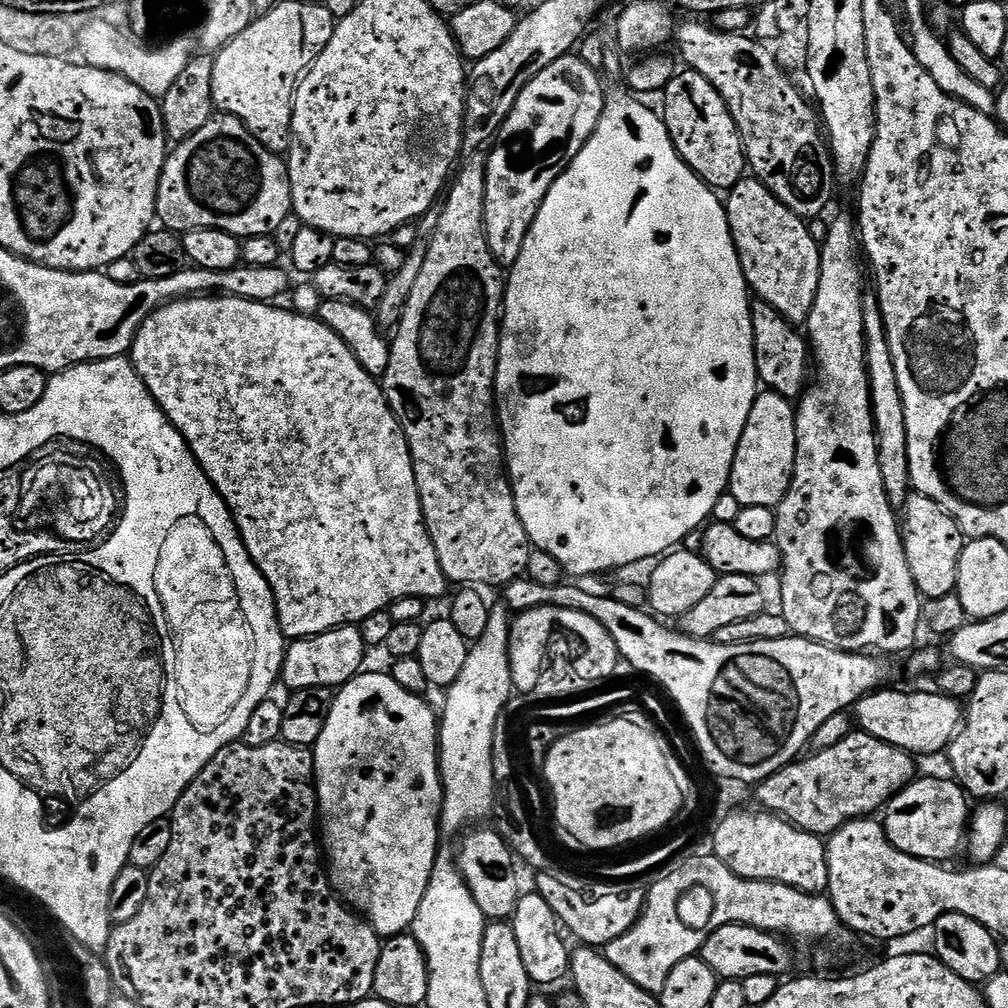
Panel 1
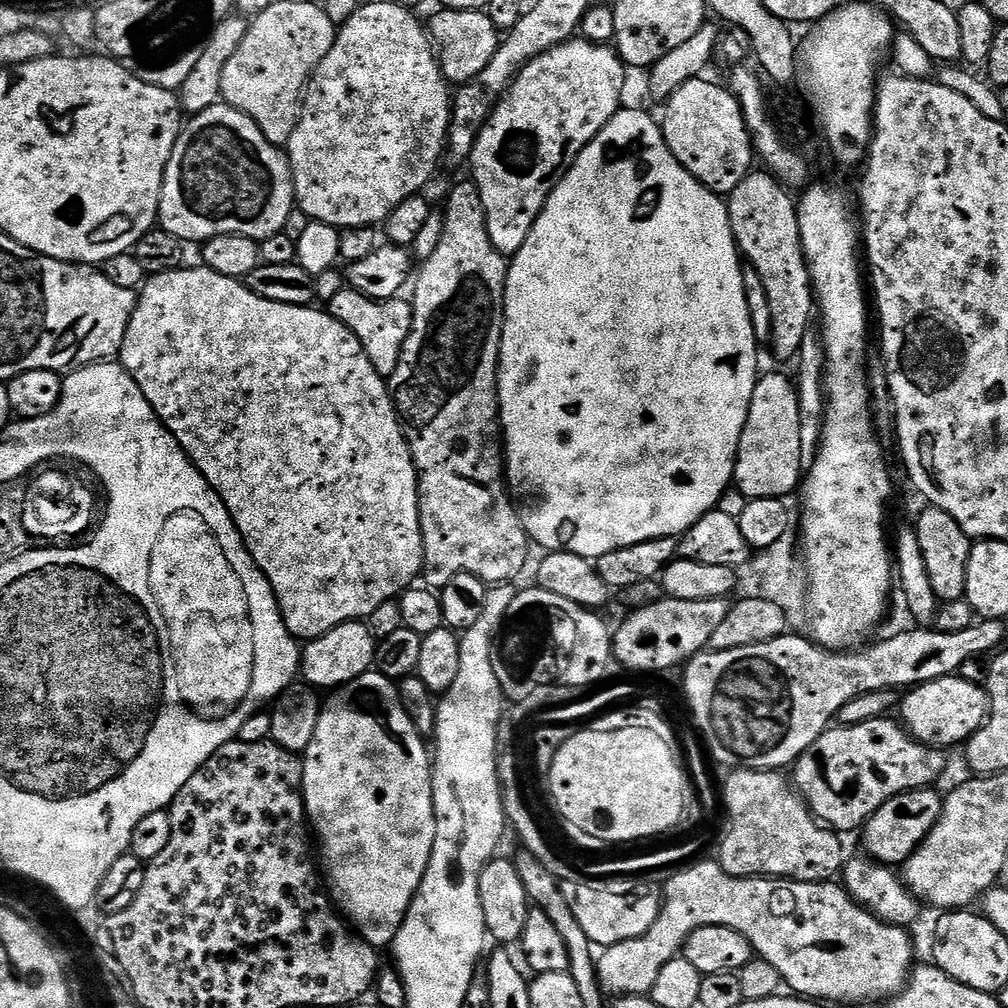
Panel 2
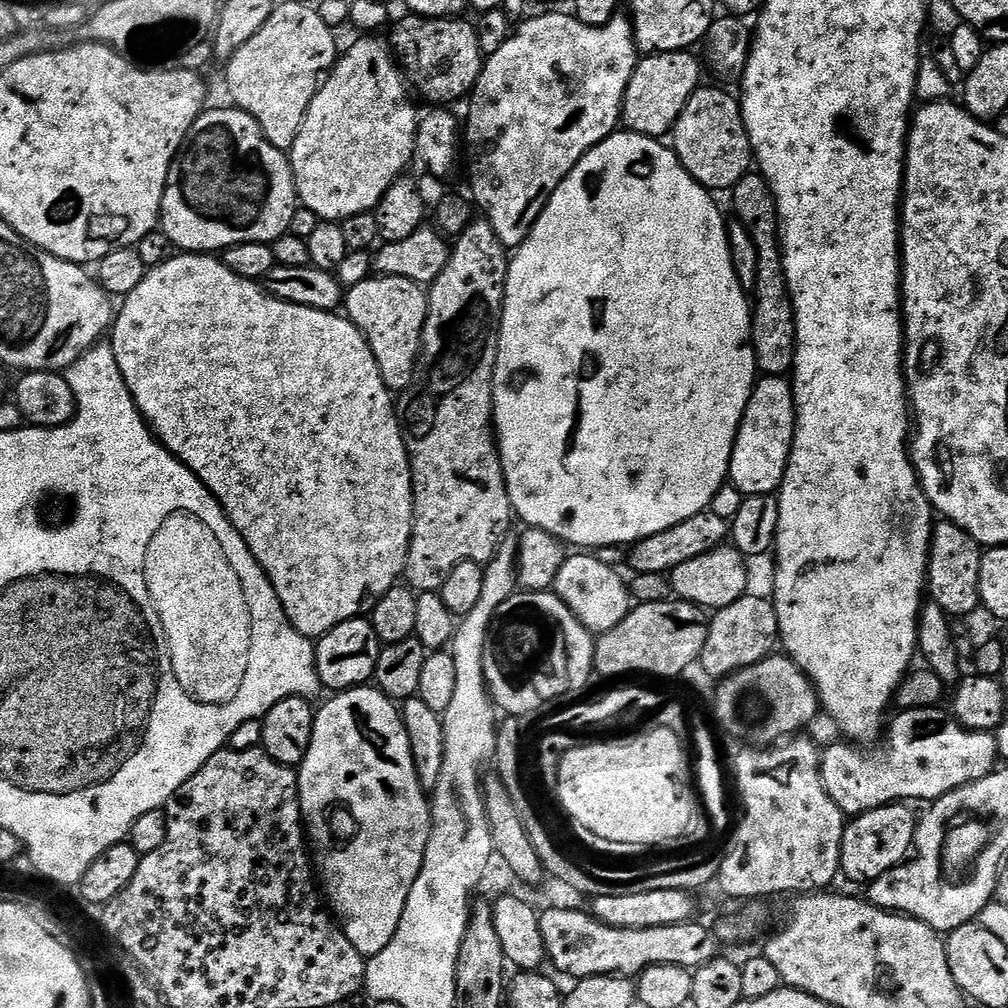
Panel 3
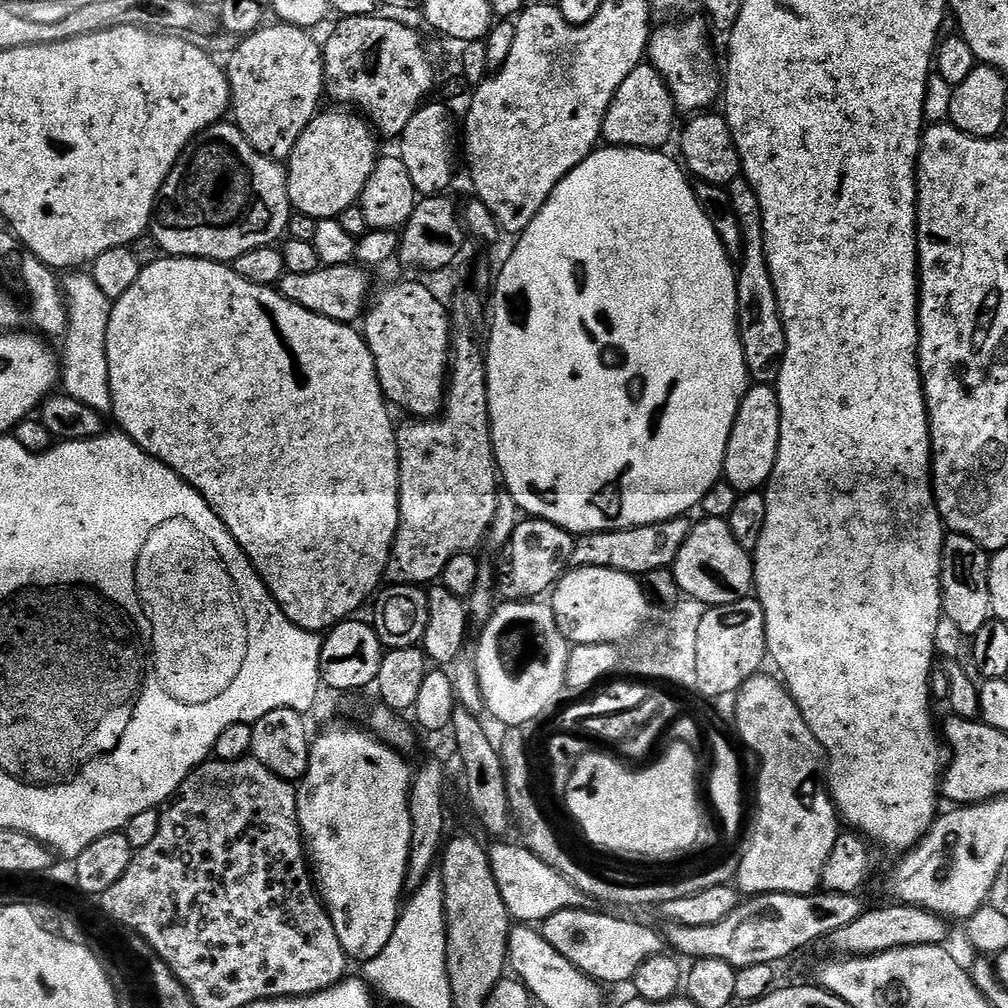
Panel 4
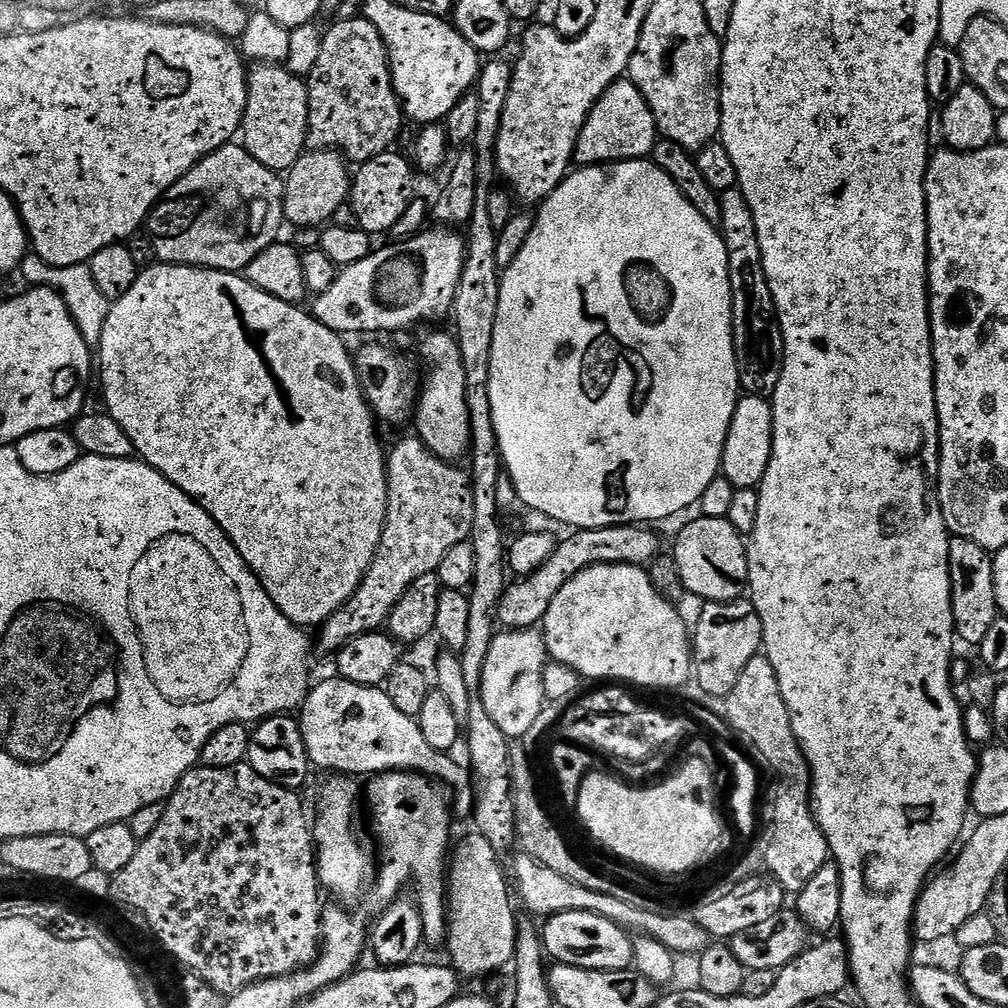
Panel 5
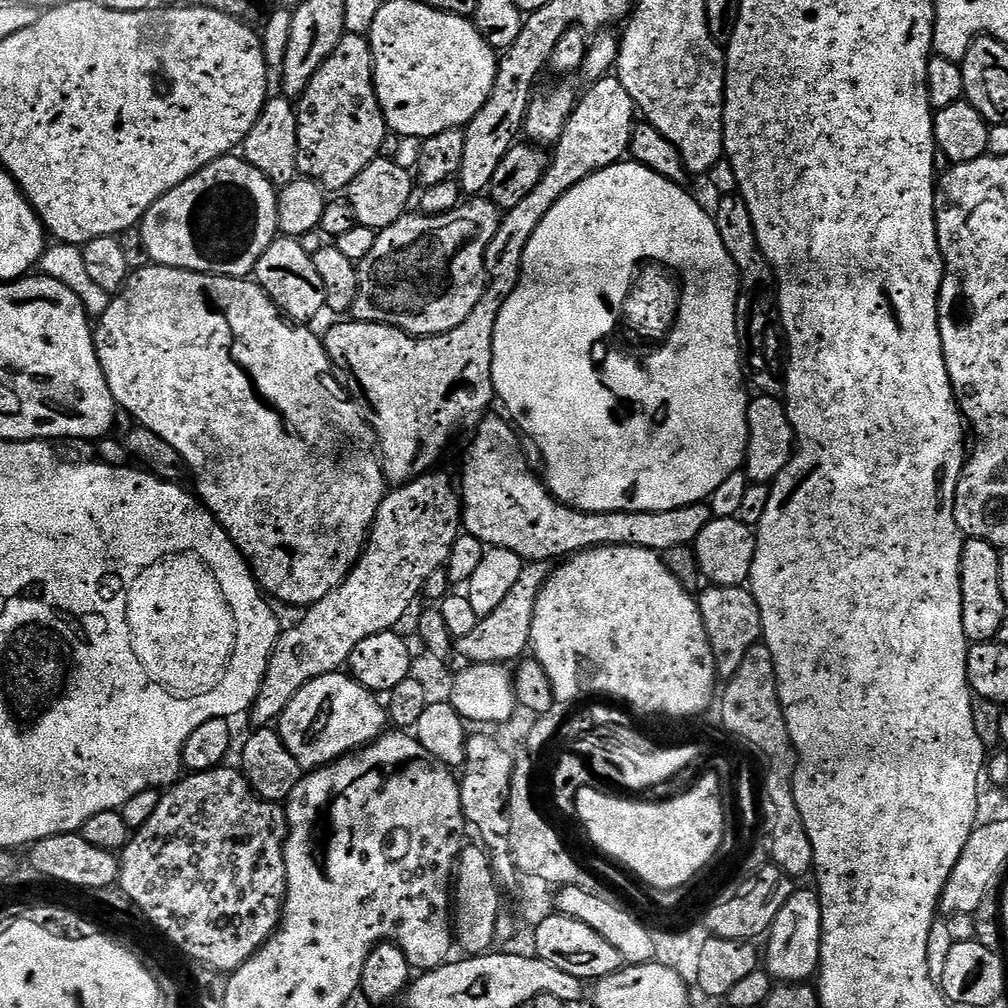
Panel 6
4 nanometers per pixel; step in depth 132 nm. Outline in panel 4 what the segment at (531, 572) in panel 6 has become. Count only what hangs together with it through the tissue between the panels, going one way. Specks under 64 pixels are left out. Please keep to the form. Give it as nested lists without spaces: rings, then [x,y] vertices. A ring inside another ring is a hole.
[[[677,518],[637,528],[592,532],[588,536],[580,536],[575,541],[571,563],[578,568],[618,570],[642,578],[646,574],[650,574],[650,570],[671,568],[676,563],[678,550],[682,550],[692,526],[691,519]]]

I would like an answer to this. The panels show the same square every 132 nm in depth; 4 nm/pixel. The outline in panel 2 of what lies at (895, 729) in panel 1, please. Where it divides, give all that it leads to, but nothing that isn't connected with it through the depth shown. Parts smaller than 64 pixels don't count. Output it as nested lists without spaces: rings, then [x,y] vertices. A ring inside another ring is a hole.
[[[958,674],[907,689],[898,705],[899,719],[908,733],[919,744],[941,750],[949,750],[955,744],[967,745],[972,735],[988,721],[989,711],[987,687],[966,682]]]

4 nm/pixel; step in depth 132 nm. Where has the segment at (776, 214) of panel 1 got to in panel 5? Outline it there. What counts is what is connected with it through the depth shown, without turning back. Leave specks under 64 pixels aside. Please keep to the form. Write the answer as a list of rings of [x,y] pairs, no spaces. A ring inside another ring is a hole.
[[[739,187],[719,193],[722,206],[722,222],[718,225],[724,240],[730,266],[730,290],[732,291],[732,337],[736,361],[747,379],[742,388],[747,395],[770,398],[776,393],[780,371],[784,369],[784,335],[780,320],[776,317],[776,303],[766,282],[766,270],[762,266],[762,246],[758,246],[758,226],[754,226],[754,214],[750,214],[750,202]]]

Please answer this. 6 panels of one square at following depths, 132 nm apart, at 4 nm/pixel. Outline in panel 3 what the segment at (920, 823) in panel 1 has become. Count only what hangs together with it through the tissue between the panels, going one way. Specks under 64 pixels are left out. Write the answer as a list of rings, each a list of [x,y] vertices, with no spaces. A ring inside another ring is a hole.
[[[897,802],[847,821],[840,851],[840,870],[845,877],[848,875],[854,883],[867,886],[907,859],[918,827],[917,817],[908,808],[911,807]]]

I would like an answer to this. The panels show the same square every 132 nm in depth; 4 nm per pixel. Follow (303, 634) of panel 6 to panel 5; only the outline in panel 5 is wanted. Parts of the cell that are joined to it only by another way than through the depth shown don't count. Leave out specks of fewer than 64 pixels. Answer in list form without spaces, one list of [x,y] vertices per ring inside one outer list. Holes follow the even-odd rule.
[[[418,438],[411,439],[398,441],[387,453],[388,513],[374,562],[344,607],[319,625],[320,648],[329,654],[339,652],[364,632],[383,629],[407,588],[427,572],[436,573],[446,550],[470,537],[474,522],[471,475],[433,454]]]

